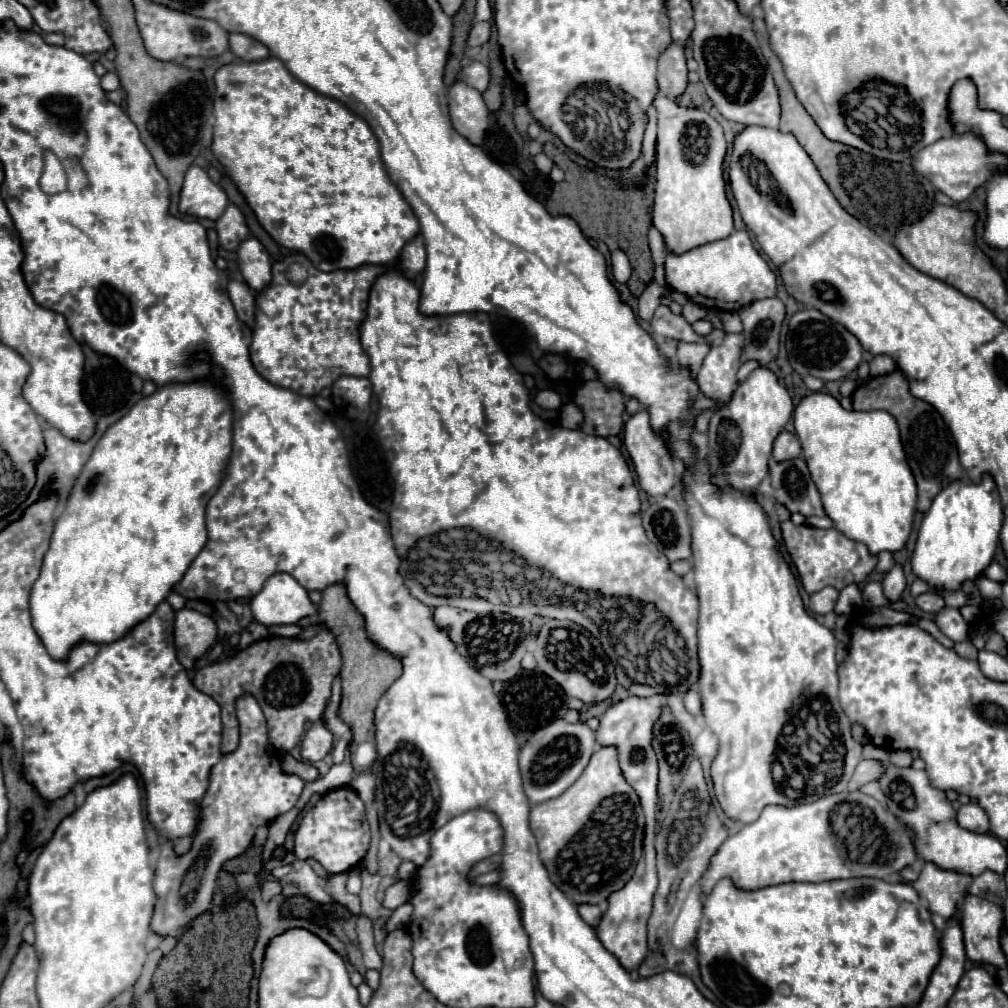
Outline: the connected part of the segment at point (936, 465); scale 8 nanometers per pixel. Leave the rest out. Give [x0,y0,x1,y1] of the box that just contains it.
[852,370,964,512]

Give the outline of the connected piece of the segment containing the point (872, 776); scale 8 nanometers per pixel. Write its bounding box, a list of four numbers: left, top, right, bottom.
[848,760,884,790]

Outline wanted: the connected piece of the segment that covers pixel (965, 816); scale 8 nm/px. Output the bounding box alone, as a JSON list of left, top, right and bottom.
[956,804,990,834]

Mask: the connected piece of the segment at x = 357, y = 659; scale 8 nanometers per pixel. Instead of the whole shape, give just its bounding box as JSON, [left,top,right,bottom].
[298,584,402,746]

